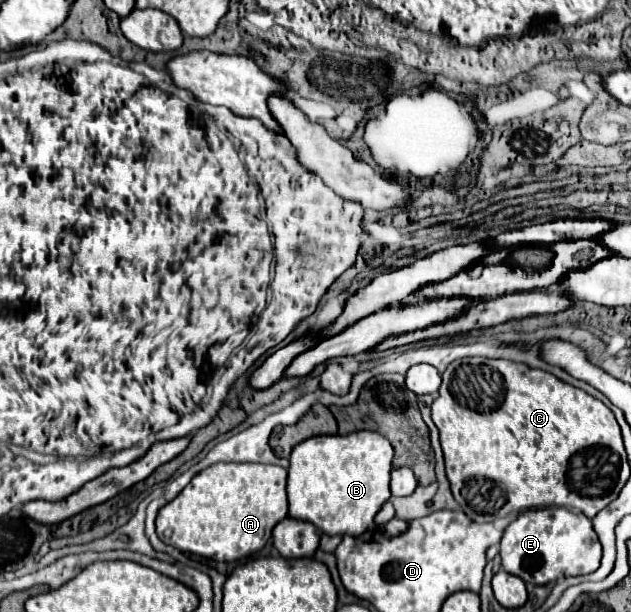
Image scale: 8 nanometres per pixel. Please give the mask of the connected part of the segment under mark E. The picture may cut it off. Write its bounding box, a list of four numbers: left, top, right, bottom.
[500,507,602,585]

